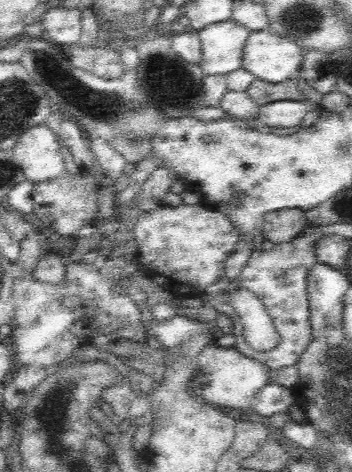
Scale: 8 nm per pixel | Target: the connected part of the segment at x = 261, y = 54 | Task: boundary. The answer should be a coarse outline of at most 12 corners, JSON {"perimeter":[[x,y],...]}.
{"perimeter":[[269,30],[251,32],[243,70],[283,84],[297,76],[305,50]]}

